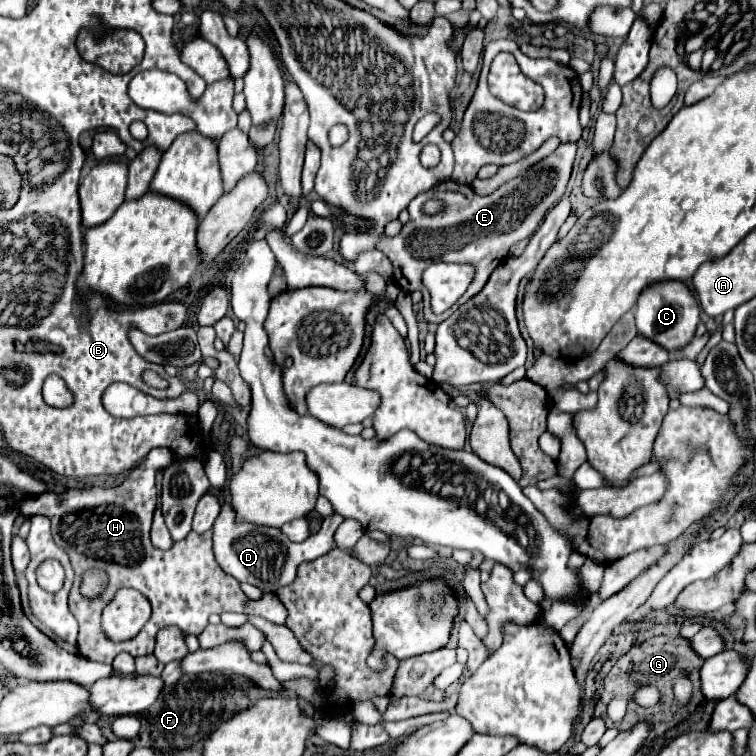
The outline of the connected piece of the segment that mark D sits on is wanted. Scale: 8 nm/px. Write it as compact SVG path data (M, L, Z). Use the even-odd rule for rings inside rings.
M230 503L222 505L222 511L214 523L214 555L220 567L238 579L240 583L250 583L266 593L274 593L280 587L286 587L292 583L298 575L300 563L308 563L310 559L316 559L320 555L326 555L334 547L334 531L344 519L340 515L330 515L324 519L318 533L310 535L302 543L292 543L280 529L254 525L254 523L240 523L236 521L236 511L232 511Z

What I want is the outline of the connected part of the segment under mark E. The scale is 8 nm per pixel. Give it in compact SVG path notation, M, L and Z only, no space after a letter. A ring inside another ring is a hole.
M562 143L554 153L538 161L536 165L528 167L522 175L502 183L490 195L478 195L470 185L462 185L456 181L444 181L436 185L432 191L420 193L416 199L410 201L408 213L410 221L402 227L400 235L396 237L382 237L378 249L390 259L394 265L394 279L398 281L398 273L404 277L404 289L420 289L424 295L424 319L428 323L442 323L460 305L471 299L488 281L494 267L498 267L508 249L530 237L536 227L544 221L546 211L550 211L566 191L566 183L570 179L572 163L576 155L576 143ZM430 199L438 199L444 203L444 209L436 215L422 213L422 205ZM454 227L454 235L438 235L440 229ZM432 263L464 263L475 267L475 276L466 292L444 315L434 315L430 309L430 295L426 287L420 283L422 271Z

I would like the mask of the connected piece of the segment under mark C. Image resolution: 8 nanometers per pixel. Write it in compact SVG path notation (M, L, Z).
M664 281L664 283L650 285L648 289L642 291L636 303L638 333L658 343L666 351L670 351L670 355L676 353L680 347L686 347L692 341L698 321L700 321L698 301L692 297L690 289L680 281Z

